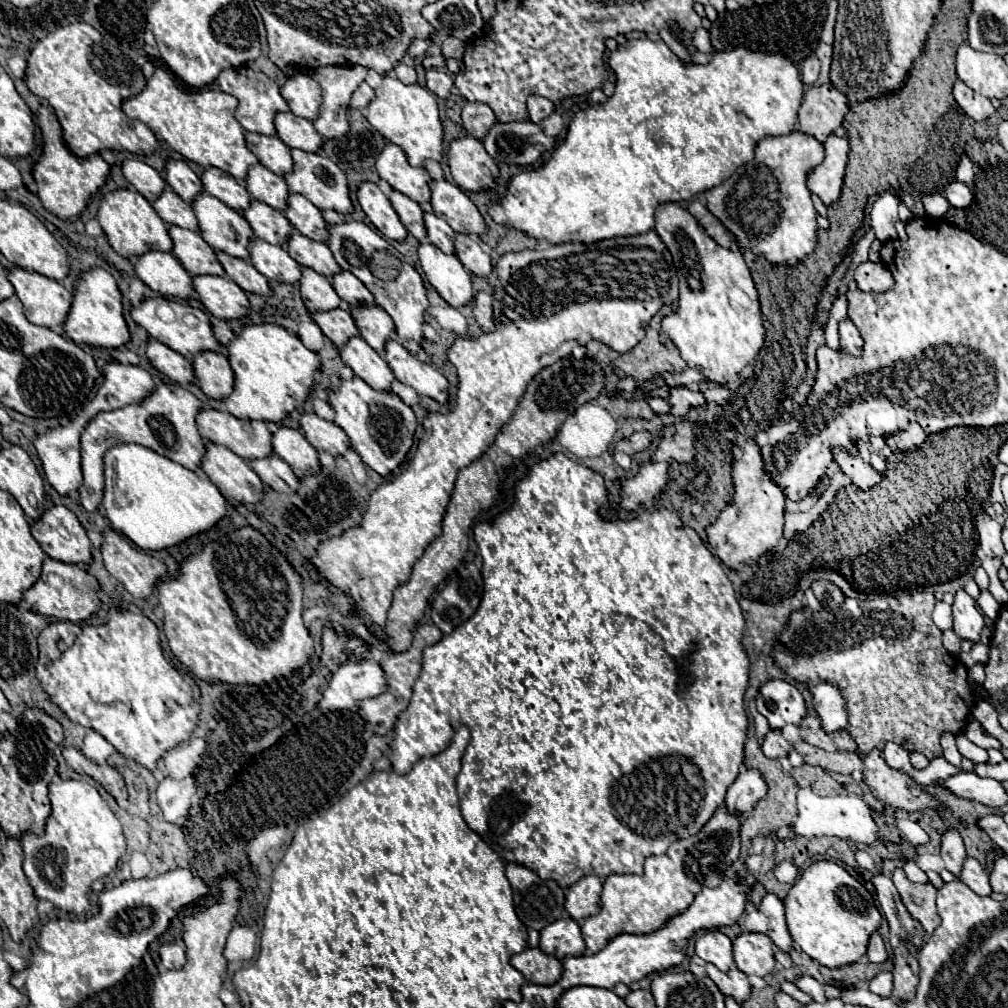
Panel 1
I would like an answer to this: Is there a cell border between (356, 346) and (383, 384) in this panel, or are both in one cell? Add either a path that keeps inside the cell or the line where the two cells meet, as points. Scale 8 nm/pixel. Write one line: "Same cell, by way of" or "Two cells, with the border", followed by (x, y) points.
Same cell, by way of (365, 355), (379, 379)

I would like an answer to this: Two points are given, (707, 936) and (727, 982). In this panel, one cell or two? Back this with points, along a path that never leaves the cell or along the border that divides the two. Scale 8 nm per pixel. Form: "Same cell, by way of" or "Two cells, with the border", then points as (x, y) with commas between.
Two cells, with the border (707, 964), (712, 963), (712, 965), (718, 967), (720, 971), (725, 972), (728, 972), (731, 968), (735, 968)

